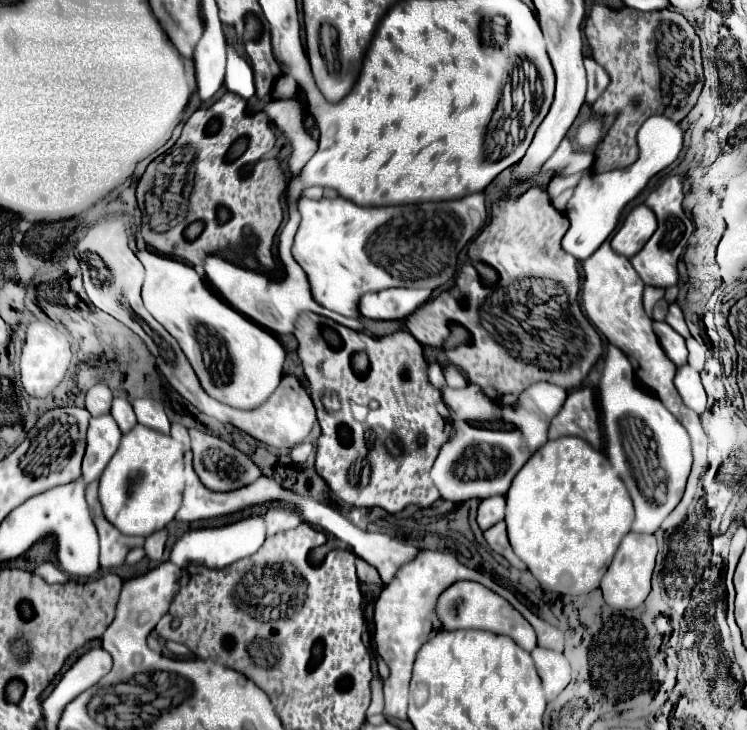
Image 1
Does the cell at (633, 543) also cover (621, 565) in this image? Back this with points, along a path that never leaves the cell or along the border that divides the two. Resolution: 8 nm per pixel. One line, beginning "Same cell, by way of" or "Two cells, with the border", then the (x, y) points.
Same cell, by way of (627, 557)

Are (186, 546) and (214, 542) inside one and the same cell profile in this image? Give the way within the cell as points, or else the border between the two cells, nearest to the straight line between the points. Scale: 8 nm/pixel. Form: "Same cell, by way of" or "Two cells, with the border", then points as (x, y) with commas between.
Same cell, by way of (200, 546)

